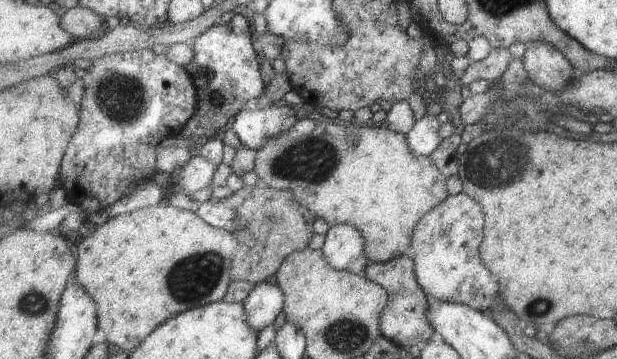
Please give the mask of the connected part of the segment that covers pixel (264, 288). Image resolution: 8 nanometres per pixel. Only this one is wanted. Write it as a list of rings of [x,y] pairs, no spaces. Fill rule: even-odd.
[[[275,280],[266,281],[253,287],[244,301],[248,324],[256,332],[262,332],[285,311],[285,294]]]

